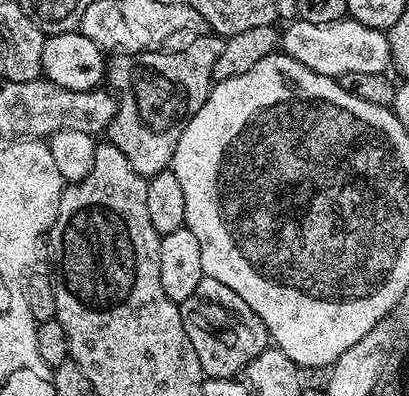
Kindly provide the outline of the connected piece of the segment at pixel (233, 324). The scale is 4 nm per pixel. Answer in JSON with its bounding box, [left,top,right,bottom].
[179,278,269,378]

